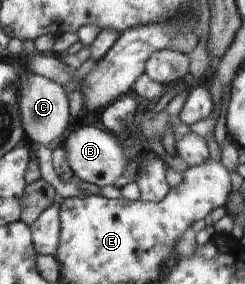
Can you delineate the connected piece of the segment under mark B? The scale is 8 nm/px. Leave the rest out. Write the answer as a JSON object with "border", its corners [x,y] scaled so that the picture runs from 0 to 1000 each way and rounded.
{"border":[[[392,444],[322,447],[278,475],[249,514],[269,525],[269,567],[310,623],[327,623],[331,637],[367,641],[376,651],[400,651],[408,662],[429,651],[461,651],[522,577],[522,567],[506,560],[498,511],[478,482]]]}

